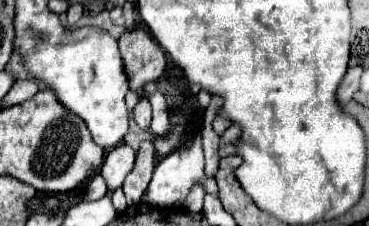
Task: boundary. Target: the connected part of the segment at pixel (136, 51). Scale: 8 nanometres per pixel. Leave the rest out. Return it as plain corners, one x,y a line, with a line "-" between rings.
144,28
128,30
118,42
124,68
130,80
130,90
142,90
146,82
162,76
166,56
148,30

